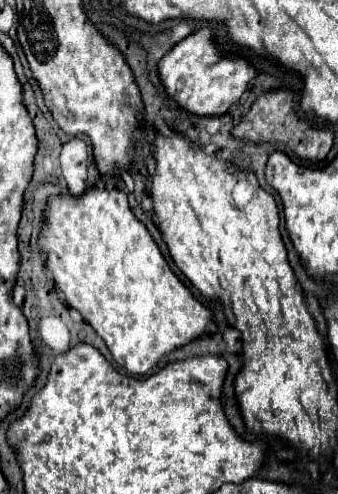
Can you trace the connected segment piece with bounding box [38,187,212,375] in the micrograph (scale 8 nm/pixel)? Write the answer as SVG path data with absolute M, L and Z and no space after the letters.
M94 187L78 197L70 193L52 195L44 209L38 247L46 259L46 269L52 273L56 291L70 307L80 311L80 315L104 339L114 361L128 373L144 375L164 353L200 337L212 319L212 311L204 307L172 273L160 247L148 229L134 217L126 193L120 189L108 191Z

